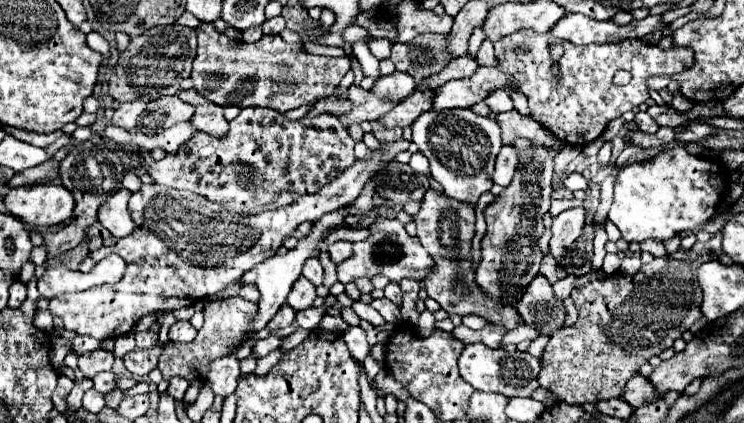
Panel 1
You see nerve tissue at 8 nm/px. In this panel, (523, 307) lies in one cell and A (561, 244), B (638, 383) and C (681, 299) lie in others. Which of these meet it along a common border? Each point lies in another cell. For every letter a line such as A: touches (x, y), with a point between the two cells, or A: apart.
A: apart
B: apart
C: touches (556, 331)

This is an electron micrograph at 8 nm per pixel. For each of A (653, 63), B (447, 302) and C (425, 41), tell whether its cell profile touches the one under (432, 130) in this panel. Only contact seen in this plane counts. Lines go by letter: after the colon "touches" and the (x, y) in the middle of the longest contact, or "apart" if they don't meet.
A: touches (451, 109)
B: touches (458, 201)
C: apart

